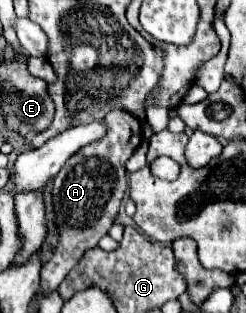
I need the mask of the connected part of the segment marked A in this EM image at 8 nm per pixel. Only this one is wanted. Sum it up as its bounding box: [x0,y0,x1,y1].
[40,111,142,291]

